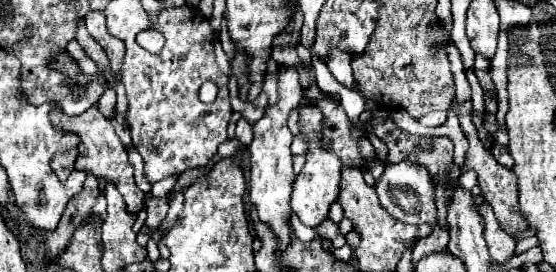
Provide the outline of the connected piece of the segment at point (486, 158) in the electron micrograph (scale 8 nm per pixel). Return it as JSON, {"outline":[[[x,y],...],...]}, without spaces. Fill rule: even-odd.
{"outline":[[[470,101],[460,107],[460,125],[462,125],[462,131],[466,133],[466,137],[468,137],[468,141],[470,141],[468,157],[466,157],[466,163],[464,163],[462,169],[474,169],[474,171],[478,173],[478,185],[480,185],[482,197],[492,205],[492,209],[494,209],[494,213],[496,213],[496,219],[500,221],[500,227],[502,227],[506,233],[514,235],[514,233],[526,231],[526,229],[528,229],[528,223],[526,223],[526,219],[522,217],[520,205],[518,205],[517,177],[512,171],[508,171],[506,167],[502,167],[502,165],[494,159],[494,155],[480,143],[478,133],[476,133],[476,127],[474,127],[474,123],[472,123],[472,119],[470,119]]]}

